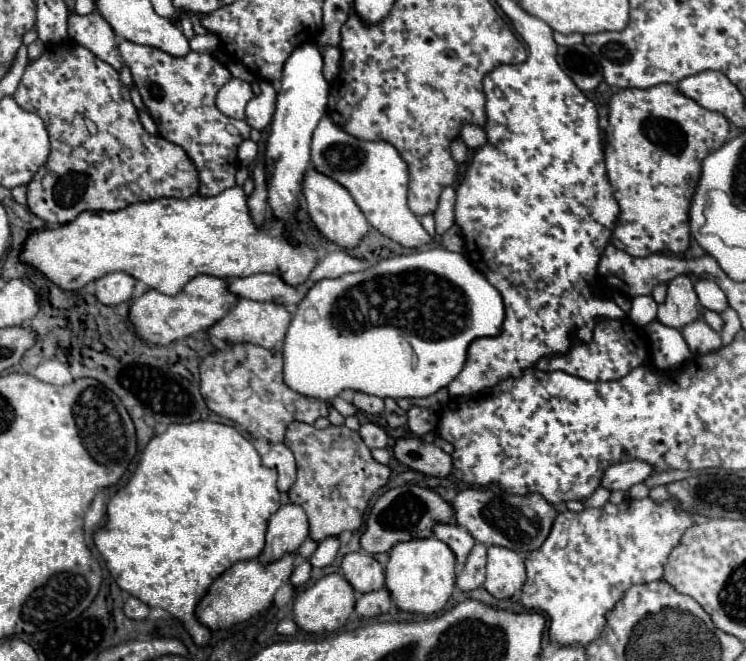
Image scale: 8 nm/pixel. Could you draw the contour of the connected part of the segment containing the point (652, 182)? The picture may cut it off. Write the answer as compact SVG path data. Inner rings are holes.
M672 84L652 88L628 88L610 98L610 114L606 128L606 172L620 204L620 216L612 230L610 242L630 256L650 256L656 252L682 254L690 244L688 210L702 174L702 160L718 150L728 138L730 124L720 112L702 108L692 98L678 92Z

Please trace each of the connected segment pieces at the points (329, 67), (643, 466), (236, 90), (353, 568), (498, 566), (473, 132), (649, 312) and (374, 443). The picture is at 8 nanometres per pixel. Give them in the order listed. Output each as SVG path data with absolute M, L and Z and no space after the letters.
M326 46L324 48L324 54L326 54L326 66L324 66L324 78L328 82L334 80L334 76L338 74L338 68L340 68L340 58L342 58L342 52L340 48L334 48L334 46Z
M630 460L630 462L612 464L602 478L602 486L608 490L628 490L634 484L644 482L654 472L656 472L656 468L644 460Z
M232 78L226 86L220 88L216 96L216 106L220 112L224 112L230 118L245 120L245 108L248 100L252 100L254 92L248 82Z
M364 552L346 554L342 560L344 578L354 586L356 592L374 592L384 586L384 566L374 556Z
M488 546L488 564L486 564L486 582L484 588L498 600L510 598L522 588L526 580L524 558L504 546Z
M466 124L466 126L462 128L462 136L460 136L460 138L464 140L464 144L466 144L470 150L478 150L480 146L484 146L484 144L488 142L486 132L484 132L482 128L478 128L478 126L472 126L472 124Z
M638 296L632 300L628 318L634 320L638 326L646 326L656 318L656 310L658 310L658 304L652 300L652 296Z
M372 422L360 426L360 436L362 436L362 440L366 442L368 448L386 448L386 444L388 444L386 432Z

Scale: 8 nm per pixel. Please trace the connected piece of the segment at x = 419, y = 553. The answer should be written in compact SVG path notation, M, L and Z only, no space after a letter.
M414 538L390 550L386 564L386 588L400 610L430 616L446 606L456 586L456 556L438 538Z

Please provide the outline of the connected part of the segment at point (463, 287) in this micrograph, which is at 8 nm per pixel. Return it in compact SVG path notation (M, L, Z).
M446 248L394 256L376 266L316 282L288 326L284 338L284 382L300 394L332 400L342 390L358 390L380 398L426 398L446 388L464 368L468 346L478 338L498 336L504 322L500 292L464 254Z

